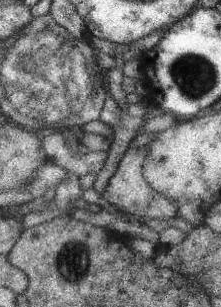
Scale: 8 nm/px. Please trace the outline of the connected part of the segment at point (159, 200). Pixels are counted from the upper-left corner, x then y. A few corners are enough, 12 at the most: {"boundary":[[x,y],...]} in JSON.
{"boundary":[[129,148],[100,196],[133,217],[169,220],[179,202],[143,174],[149,148]]}

